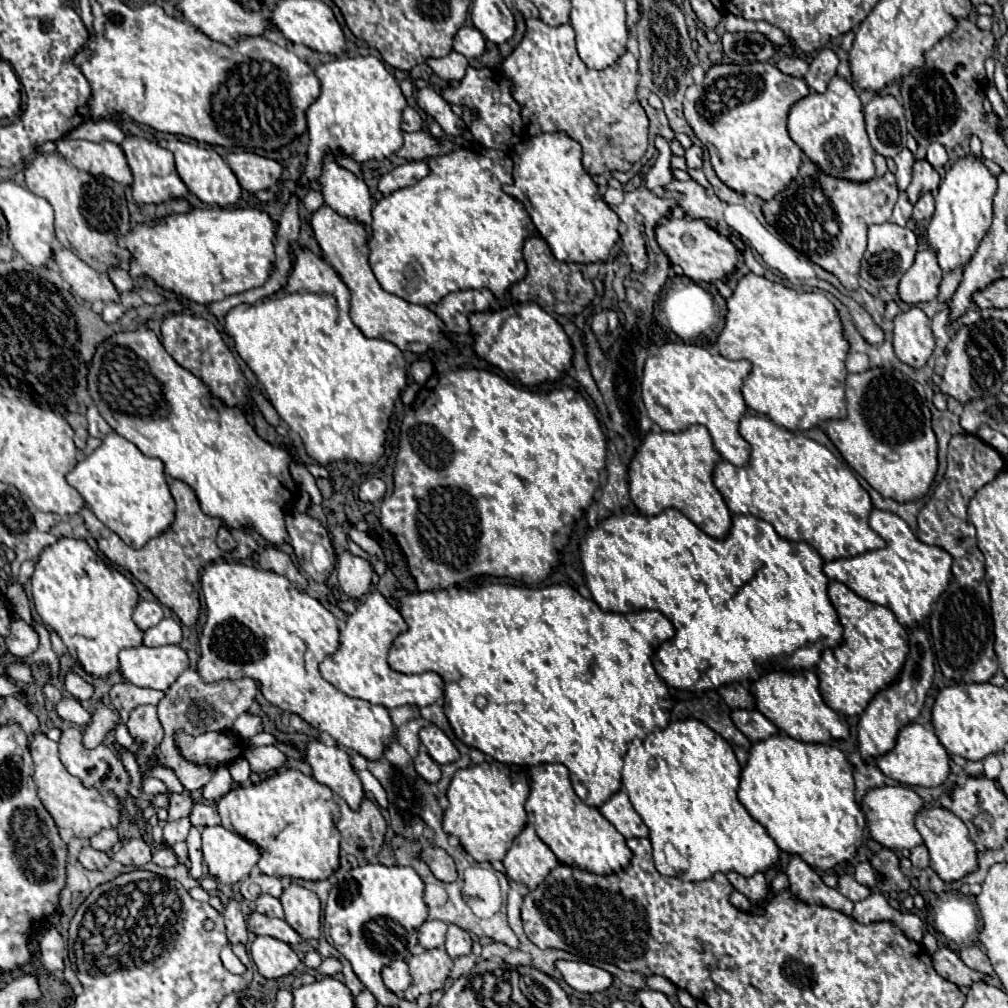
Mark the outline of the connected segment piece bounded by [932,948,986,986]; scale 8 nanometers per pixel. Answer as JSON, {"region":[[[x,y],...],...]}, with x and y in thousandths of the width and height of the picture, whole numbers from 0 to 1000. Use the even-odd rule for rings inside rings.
{"region":[[[931,940],[927,946],[925,946],[925,954],[927,954],[927,960],[929,964],[946,974],[948,978],[962,978],[966,974],[972,974],[972,972],[978,972],[978,966],[970,964],[970,962],[964,962],[960,960],[952,948],[942,942],[942,940]]]}

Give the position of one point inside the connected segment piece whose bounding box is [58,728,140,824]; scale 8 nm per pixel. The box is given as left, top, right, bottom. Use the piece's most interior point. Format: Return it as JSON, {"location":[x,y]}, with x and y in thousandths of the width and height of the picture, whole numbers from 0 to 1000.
{"location":[99,762]}

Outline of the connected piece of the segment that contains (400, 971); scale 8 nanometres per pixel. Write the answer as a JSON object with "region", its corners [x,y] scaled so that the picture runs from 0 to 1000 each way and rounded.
{"region":[[[391,952],[391,954],[387,954],[385,958],[379,960],[377,966],[379,966],[381,978],[383,978],[387,984],[395,986],[395,988],[397,988],[397,986],[407,978],[407,974],[409,974],[407,964],[405,964],[405,956],[403,956],[401,952]]]}

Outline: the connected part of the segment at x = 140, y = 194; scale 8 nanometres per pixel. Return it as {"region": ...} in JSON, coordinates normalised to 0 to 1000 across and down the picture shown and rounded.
{"region":[[[127,133],[119,145],[127,157],[127,165],[129,165],[131,175],[133,175],[131,194],[137,202],[159,202],[159,200],[165,200],[169,196],[187,192],[187,187],[183,185],[181,177],[175,171],[173,153],[169,149],[157,145],[155,141],[149,141],[145,137],[131,135],[131,133]]]}

